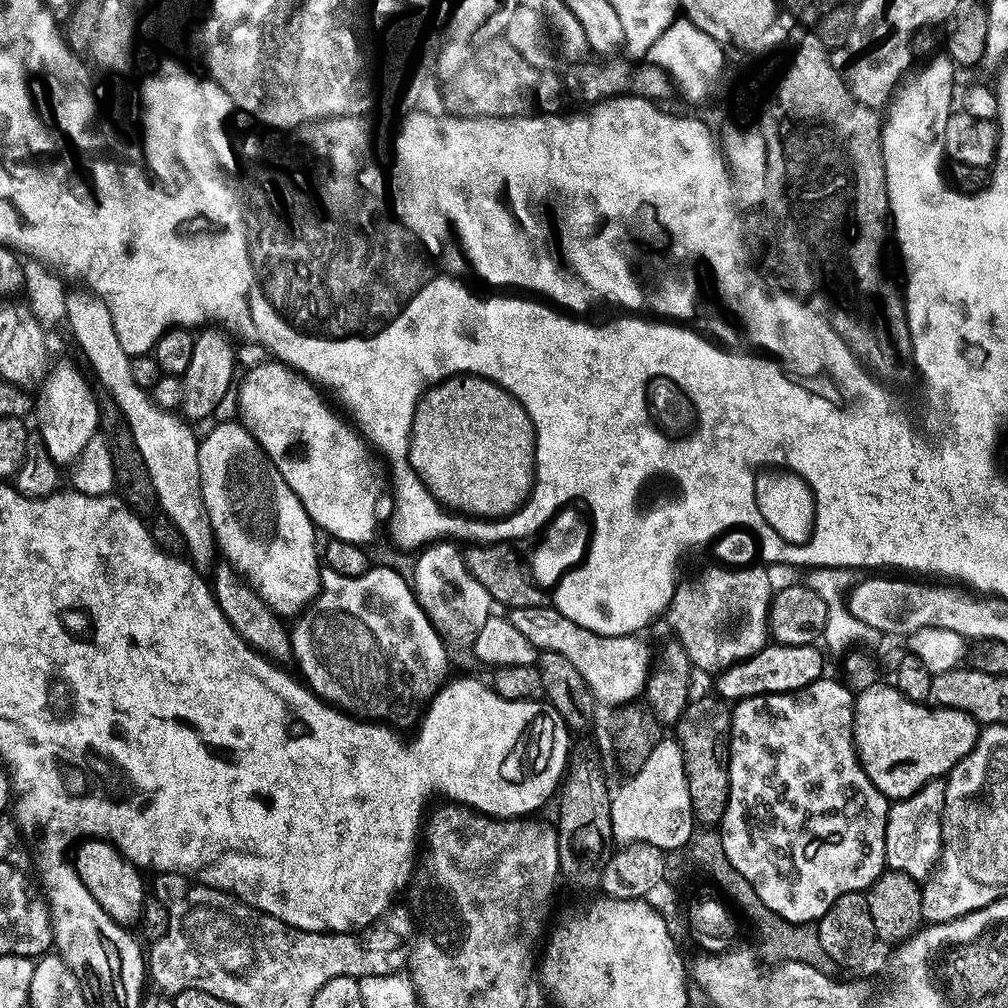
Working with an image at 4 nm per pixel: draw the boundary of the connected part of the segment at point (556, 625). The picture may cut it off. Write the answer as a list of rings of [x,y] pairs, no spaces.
[[[555,606],[530,610],[513,608],[510,619],[514,630],[523,634],[526,642],[536,647],[537,653],[553,652],[568,658],[601,705],[635,705],[645,695],[654,663],[651,650],[640,641],[639,635],[599,636],[570,622],[570,618],[562,615]]]

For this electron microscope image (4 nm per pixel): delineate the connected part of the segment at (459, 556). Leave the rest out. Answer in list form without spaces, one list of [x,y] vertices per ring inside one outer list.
[[[446,535],[433,536],[413,551],[410,558],[416,567],[416,584],[425,602],[432,607],[441,630],[460,640],[482,634],[482,626],[486,626],[486,622],[494,615],[494,601],[468,564],[466,544]]]

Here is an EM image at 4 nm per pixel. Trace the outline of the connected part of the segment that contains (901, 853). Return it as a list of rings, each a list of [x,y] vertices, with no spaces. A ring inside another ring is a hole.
[[[931,780],[918,794],[905,800],[897,800],[889,807],[886,858],[891,871],[904,873],[917,882],[927,881],[936,871],[944,849],[942,822],[947,789],[948,785],[944,780]]]

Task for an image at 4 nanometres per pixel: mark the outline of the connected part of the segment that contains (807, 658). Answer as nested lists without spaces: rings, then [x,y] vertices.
[[[773,643],[756,656],[735,664],[725,672],[719,673],[715,691],[729,702],[749,700],[755,696],[773,696],[787,692],[801,692],[825,679],[824,656],[819,647],[804,645],[790,646]]]

